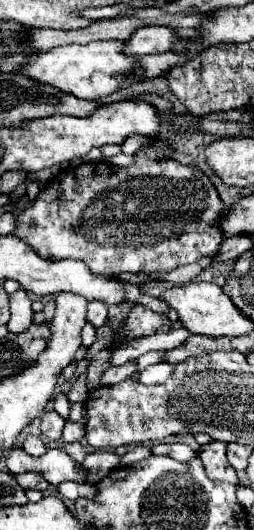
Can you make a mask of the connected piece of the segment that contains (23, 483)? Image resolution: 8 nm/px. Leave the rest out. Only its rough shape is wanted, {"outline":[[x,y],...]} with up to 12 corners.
{"outline":[[37,473],[19,474],[17,482],[25,490],[43,492],[49,483]]}

